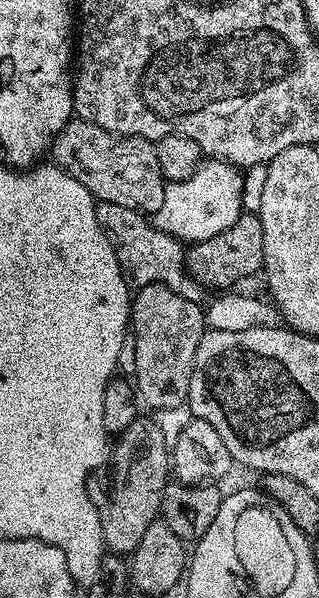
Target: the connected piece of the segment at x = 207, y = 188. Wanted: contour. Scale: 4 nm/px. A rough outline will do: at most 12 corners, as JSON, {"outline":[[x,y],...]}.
{"outline":[[213,158],[166,187],[155,227],[181,242],[243,213],[240,174]]}

